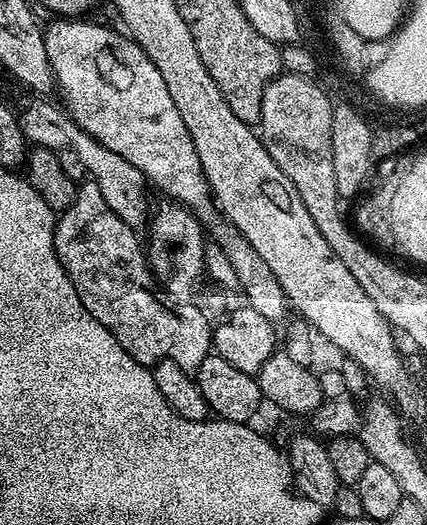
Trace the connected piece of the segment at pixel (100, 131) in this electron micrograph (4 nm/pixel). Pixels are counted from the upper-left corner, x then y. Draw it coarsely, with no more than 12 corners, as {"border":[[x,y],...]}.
{"border":[[87,18],[43,28],[85,134],[133,162],[219,243],[273,325],[289,301],[220,212],[145,50]]}

